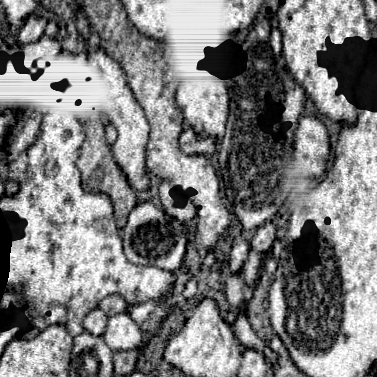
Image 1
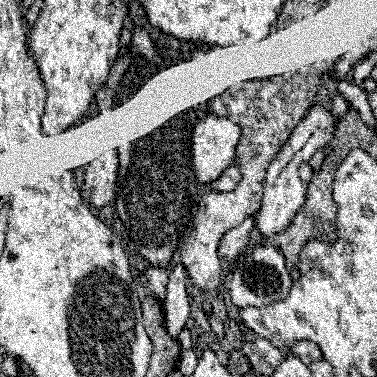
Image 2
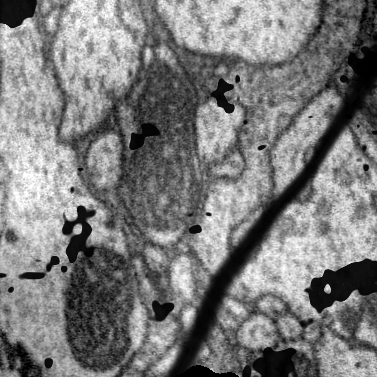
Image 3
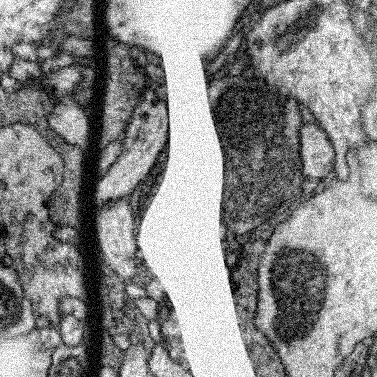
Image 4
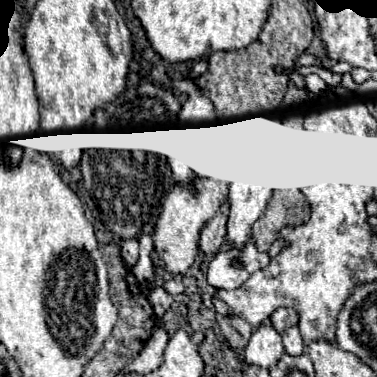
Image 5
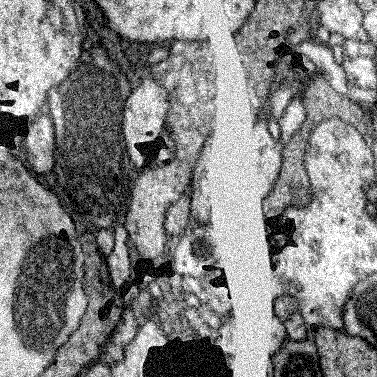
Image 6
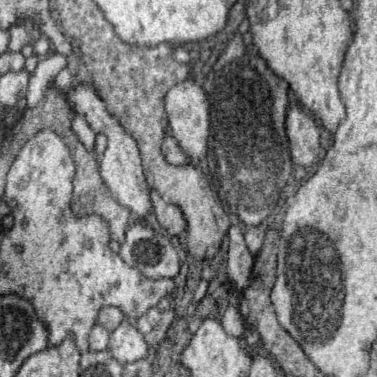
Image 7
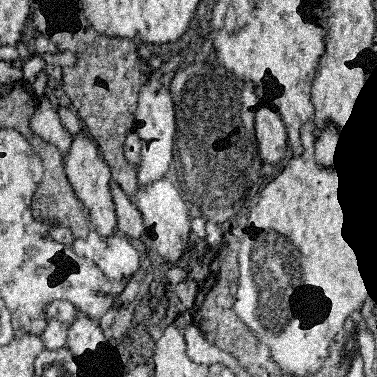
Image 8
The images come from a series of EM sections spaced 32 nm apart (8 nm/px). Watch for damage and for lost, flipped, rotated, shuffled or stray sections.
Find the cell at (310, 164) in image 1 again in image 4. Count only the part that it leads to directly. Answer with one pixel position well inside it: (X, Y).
(317, 154)

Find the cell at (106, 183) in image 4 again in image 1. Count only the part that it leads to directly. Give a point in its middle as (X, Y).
(204, 99)

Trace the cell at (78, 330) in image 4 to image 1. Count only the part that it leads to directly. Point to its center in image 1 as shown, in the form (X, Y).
(95, 322)

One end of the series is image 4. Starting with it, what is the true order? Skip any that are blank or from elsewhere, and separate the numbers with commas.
4, 8, 5, 6, 7, 2, 3, 1

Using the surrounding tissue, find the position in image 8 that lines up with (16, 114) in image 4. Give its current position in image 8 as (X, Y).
(1, 120)

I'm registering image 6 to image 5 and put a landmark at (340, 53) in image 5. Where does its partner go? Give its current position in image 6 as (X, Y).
(330, 25)

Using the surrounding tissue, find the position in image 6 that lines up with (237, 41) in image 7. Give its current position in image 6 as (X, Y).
(95, 45)

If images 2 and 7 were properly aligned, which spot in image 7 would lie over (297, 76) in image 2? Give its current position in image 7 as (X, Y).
(102, 46)

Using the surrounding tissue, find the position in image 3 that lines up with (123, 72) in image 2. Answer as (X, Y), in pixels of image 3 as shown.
(145, 88)

